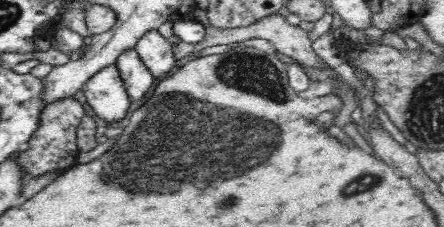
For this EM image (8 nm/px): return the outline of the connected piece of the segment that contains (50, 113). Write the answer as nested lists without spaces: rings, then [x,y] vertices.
[[[66,97],[55,100],[47,104],[39,117],[39,127],[31,133],[31,140],[19,150],[18,163],[22,173],[24,173],[25,182],[38,178],[47,173],[56,173],[58,176],[63,175],[69,168],[75,167],[79,159],[79,145],[78,145],[78,127],[81,120],[85,117],[85,109],[79,100],[73,97]]]

